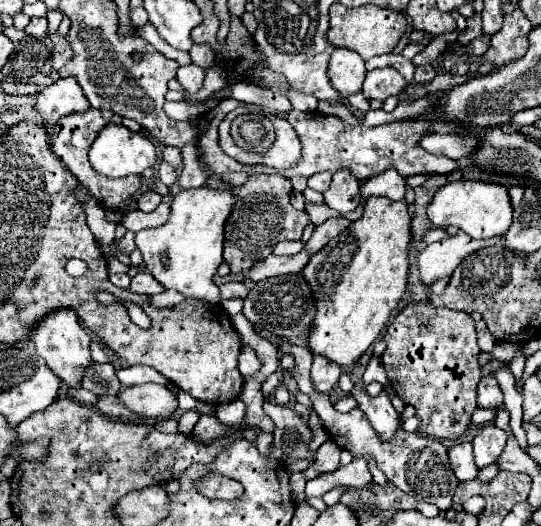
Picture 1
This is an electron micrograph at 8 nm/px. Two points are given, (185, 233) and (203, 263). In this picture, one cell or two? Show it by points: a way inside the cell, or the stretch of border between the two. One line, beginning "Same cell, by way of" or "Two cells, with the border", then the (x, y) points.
Same cell, by way of (197, 248)

